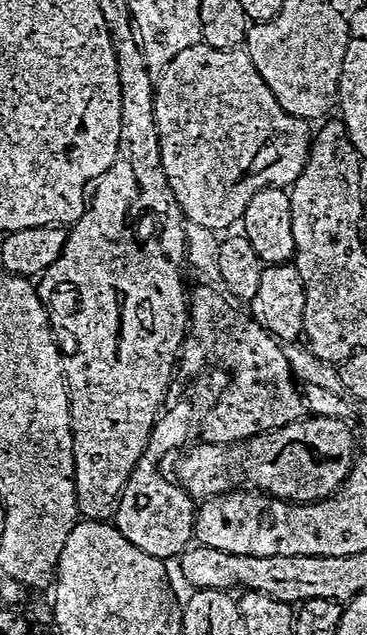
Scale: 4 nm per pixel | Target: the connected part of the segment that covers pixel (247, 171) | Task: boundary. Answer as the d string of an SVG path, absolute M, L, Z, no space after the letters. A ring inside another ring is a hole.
M203 41L184 49L184 53L178 53L176 57L167 65L161 68L160 78L156 83L154 92L154 112L156 113L156 125L158 126L158 136L160 137L160 153L162 154L162 164L166 170L166 176L170 182L172 193L176 201L182 206L182 214L194 227L203 227L215 233L221 233L225 227L230 227L234 222L241 220L250 207L251 201L268 187L289 188L301 177L305 170L310 152L312 150L312 136L310 137L311 124L307 120L289 115L282 108L280 101L276 99L270 86L264 77L256 69L256 65L251 61L249 55L242 49L227 49L225 47L212 47Z

